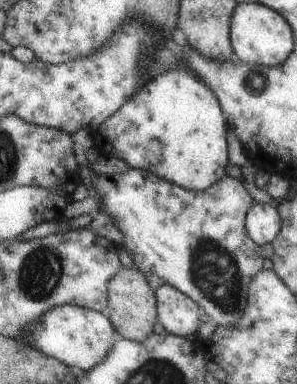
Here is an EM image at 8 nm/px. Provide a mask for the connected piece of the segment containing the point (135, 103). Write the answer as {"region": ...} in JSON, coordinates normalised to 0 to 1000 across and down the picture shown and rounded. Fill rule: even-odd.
{"region":[[[636,169],[569,174],[485,219],[438,263],[313,339],[316,380],[354,409],[414,417],[434,438],[468,438],[657,500],[721,482],[761,456],[771,430],[764,320],[724,242],[636,180]]]}

